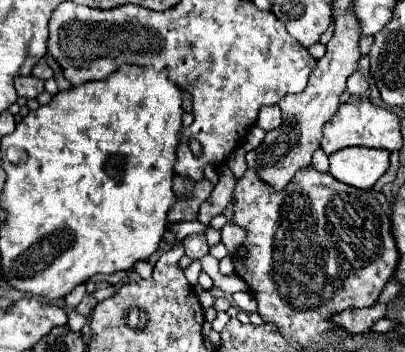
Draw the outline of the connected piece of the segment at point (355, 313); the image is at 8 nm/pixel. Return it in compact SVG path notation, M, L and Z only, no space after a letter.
M373 304L369 308L359 308L359 310L345 310L337 316L333 316L333 324L339 330L347 330L347 332L367 332L371 330L371 326L381 320L387 314L387 306L385 304Z

